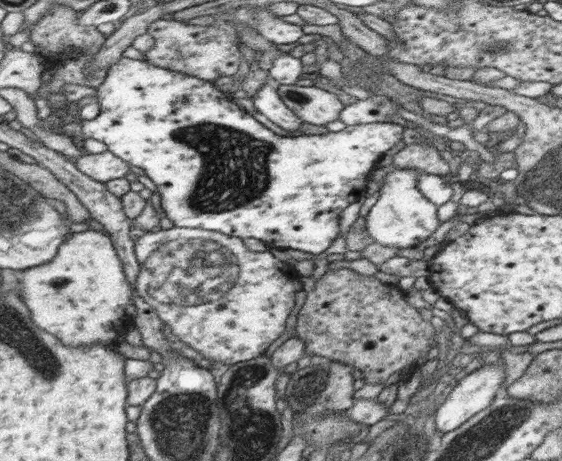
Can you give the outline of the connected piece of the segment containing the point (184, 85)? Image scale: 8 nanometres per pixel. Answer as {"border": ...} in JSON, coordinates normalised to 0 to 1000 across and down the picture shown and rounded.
{"border":[[[217,126],[210,137],[192,150],[192,161],[185,169],[183,182],[173,191],[174,204],[171,221],[178,228],[178,247],[167,260],[142,262],[144,282],[151,299],[165,299],[190,317],[190,325],[203,338],[215,343],[221,351],[235,360],[246,360],[256,369],[260,382],[281,406],[288,432],[288,451],[295,469],[306,477],[310,492],[326,497],[345,495],[359,499],[384,501],[395,508],[420,508],[420,516],[456,516],[470,521],[473,529],[495,525],[498,538],[521,538],[552,547],[552,551],[569,551],[605,505],[601,477],[605,464],[616,447],[637,438],[642,430],[653,430],[653,406],[658,390],[660,371],[671,362],[673,351],[706,308],[715,302],[719,278],[712,269],[690,265],[669,265],[657,269],[637,269],[630,275],[619,273],[607,286],[584,286],[582,291],[500,295],[488,291],[454,260],[436,239],[411,219],[406,202],[391,200],[375,178],[345,169],[345,165],[327,165],[320,156],[272,143],[267,134],[249,130],[231,130]]]}

